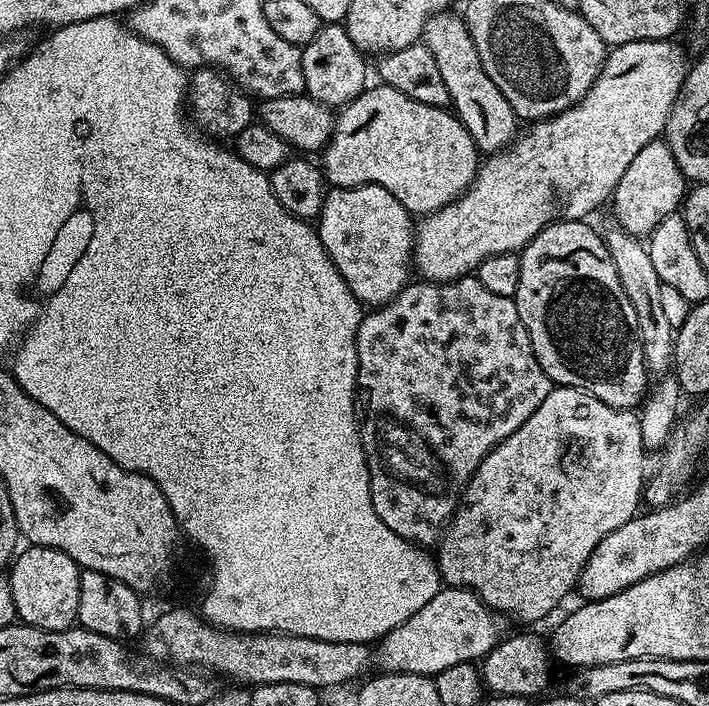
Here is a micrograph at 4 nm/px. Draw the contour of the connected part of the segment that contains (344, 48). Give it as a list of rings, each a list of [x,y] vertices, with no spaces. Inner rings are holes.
[[[325,23],[318,34],[314,34],[314,38],[310,38],[310,42],[300,48],[300,57],[304,92],[314,98],[314,102],[322,102],[333,110],[339,110],[358,98],[358,94],[369,83],[368,68],[364,65],[365,53],[359,52],[354,42],[350,42],[350,34],[343,23]]]

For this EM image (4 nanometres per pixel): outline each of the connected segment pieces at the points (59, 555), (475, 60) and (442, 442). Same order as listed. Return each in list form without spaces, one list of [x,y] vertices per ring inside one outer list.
[[[28,546],[24,553],[11,561],[12,576],[7,582],[12,587],[12,597],[17,617],[23,623],[47,632],[71,628],[78,620],[78,598],[80,597],[81,567],[57,548]]]
[[[452,15],[431,16],[424,27],[422,43],[430,50],[432,61],[442,74],[442,82],[446,82],[454,115],[462,122],[477,149],[484,154],[501,151],[507,148],[517,135],[516,111],[510,106],[510,102],[506,102],[506,98],[502,98],[502,90],[498,90],[498,86],[490,82],[490,74],[486,74],[482,58],[478,58],[478,50],[470,38],[468,25],[459,15]]]
[[[474,274],[463,276],[457,280],[447,280],[444,284],[419,283],[405,284],[403,290],[390,303],[373,307],[369,311],[372,313],[369,316],[367,313],[358,326],[356,335],[356,349],[358,350],[356,419],[360,426],[360,441],[364,452],[368,455],[369,467],[374,468],[377,464],[375,461],[376,451],[382,447],[381,441],[376,440],[376,431],[379,430],[384,416],[389,416],[392,422],[408,428],[419,439],[421,436],[429,444],[430,452],[438,458],[441,465],[448,464],[458,473],[464,472],[472,476],[486,458],[488,451],[501,444],[506,438],[510,438],[510,434],[514,434],[514,430],[518,430],[518,426],[522,426],[522,422],[526,422],[526,418],[530,418],[530,414],[534,414],[534,410],[538,410],[538,406],[542,406],[542,402],[546,402],[546,394],[552,392],[554,385],[552,379],[546,374],[546,370],[542,370],[542,366],[534,354],[530,334],[526,334],[526,326],[522,326],[522,318],[518,314],[516,301],[513,297],[493,294],[490,290],[486,290],[486,286],[482,286],[482,282]]]

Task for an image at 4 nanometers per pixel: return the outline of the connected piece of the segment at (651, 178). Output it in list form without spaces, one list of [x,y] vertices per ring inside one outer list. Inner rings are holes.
[[[663,139],[652,140],[642,150],[638,150],[634,162],[626,166],[626,174],[612,191],[610,209],[616,215],[615,223],[625,228],[632,236],[647,238],[670,213],[683,205],[686,195],[686,181],[678,162],[674,162],[674,154],[668,149]]]

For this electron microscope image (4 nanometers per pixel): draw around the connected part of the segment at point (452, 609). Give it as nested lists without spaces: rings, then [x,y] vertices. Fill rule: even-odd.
[[[441,587],[440,592],[434,594],[434,598],[430,598],[430,602],[418,610],[418,614],[414,614],[414,618],[406,618],[402,626],[390,630],[390,634],[378,641],[374,652],[375,663],[381,664],[384,672],[409,672],[435,678],[442,670],[450,670],[450,666],[483,661],[498,642],[496,620],[498,621],[497,613],[486,607],[468,588]]]

